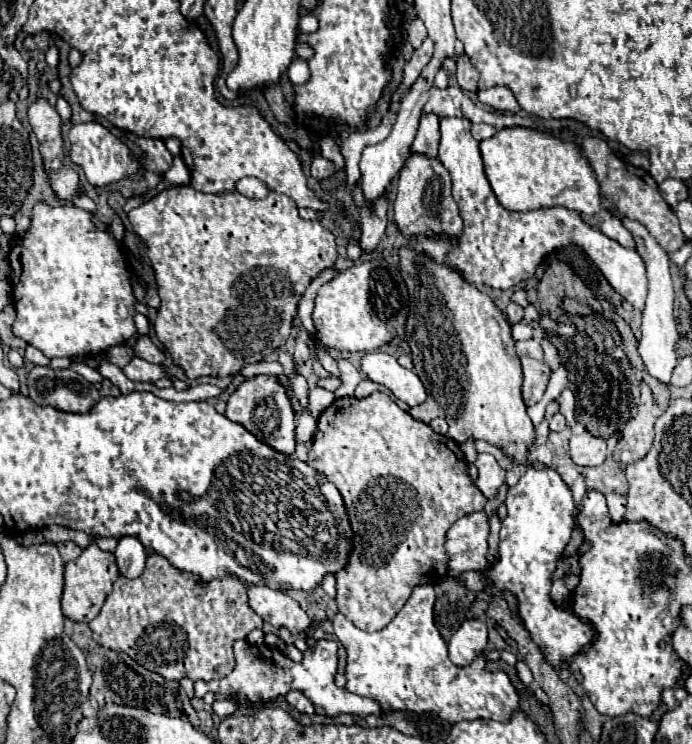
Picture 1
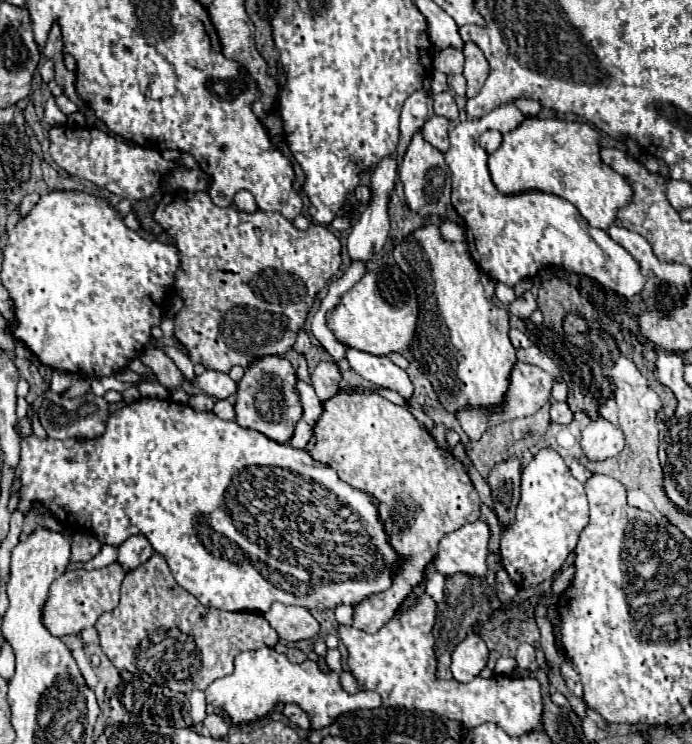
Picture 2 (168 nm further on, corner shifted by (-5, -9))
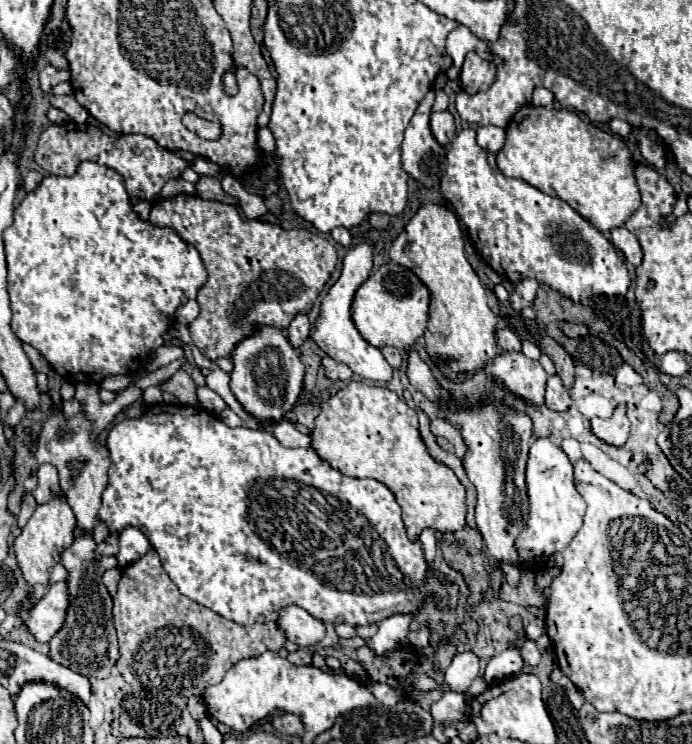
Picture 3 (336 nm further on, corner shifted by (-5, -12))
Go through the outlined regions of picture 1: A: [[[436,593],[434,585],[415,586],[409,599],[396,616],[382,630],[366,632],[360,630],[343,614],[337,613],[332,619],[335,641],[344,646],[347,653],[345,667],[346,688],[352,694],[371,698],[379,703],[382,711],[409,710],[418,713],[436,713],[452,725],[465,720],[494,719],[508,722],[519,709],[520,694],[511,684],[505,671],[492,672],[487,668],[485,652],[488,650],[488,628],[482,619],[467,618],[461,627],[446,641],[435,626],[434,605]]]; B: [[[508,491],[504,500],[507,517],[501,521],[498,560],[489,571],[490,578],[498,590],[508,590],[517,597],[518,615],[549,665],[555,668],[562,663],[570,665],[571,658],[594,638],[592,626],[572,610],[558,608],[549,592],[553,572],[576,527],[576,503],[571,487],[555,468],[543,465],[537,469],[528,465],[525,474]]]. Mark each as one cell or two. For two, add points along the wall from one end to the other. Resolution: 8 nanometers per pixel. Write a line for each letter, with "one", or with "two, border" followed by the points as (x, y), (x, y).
A: two, border (448, 641), (448, 657), (459, 666), (467, 665), (479, 654), (483, 655)
B: one

